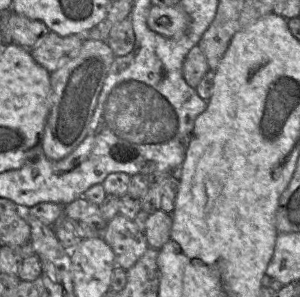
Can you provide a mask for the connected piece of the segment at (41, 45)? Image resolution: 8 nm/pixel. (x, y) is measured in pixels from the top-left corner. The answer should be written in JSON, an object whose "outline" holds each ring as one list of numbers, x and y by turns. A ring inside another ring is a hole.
{"outline":[[49,31,29,51,39,65,52,73,76,57,83,42,81,35,60,36]]}

